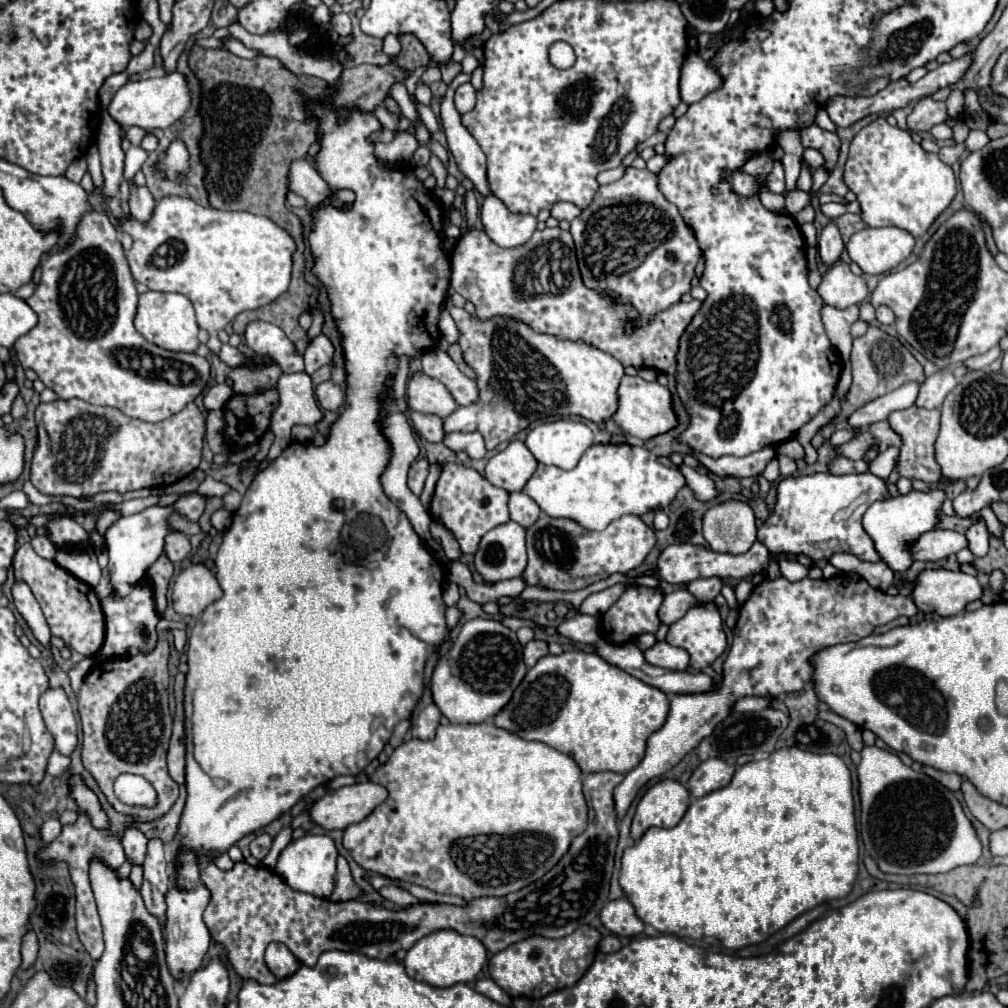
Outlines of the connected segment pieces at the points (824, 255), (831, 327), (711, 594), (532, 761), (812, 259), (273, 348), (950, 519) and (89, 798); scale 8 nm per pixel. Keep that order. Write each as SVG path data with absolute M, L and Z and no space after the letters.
M834 222L826 224L824 230L818 236L818 254L820 254L822 262L826 266L832 266L840 258L842 250L844 250L844 242L840 238L840 232L838 232L836 224Z
M832 306L822 308L822 322L826 334L844 362L850 358L852 348L848 348L848 336L850 336L850 326L856 320L858 320L858 306L850 306L846 310L836 310Z
M708 578L708 580L694 580L686 588L694 592L694 596L698 598L700 604L708 604L708 602L712 602L720 594L722 586L724 584L722 584L720 578Z
M492 722L448 724L448 726L438 728L434 740L412 738L412 740L404 742L402 746L398 746L392 752L392 756L388 758L388 762L384 766L380 766L370 776L370 780L376 784L384 784L388 788L390 796L368 818L346 828L344 848L352 854L352 858L366 872L378 872L388 878L396 878L396 880L404 880L404 882L410 882L416 886L424 886L424 888L430 888L432 892L438 892L438 894L460 896L466 902L470 902L474 898L482 898L482 896L506 896L510 892L522 890L528 884L534 884L536 880L540 880L548 870L552 870L560 862L560 858L568 852L572 840L578 834L582 834L588 824L588 806L586 806L584 792L582 792L582 770L578 768L578 764L568 754L562 754L542 742L528 742L514 732L508 732L504 728L494 726Z
M814 250L808 252L808 268L810 268L810 272L808 272L810 286L816 288L820 284L820 280L822 280L822 276L820 276L820 270L818 270L818 264L816 264L816 252Z
M252 322L246 326L244 342L252 352L288 352L292 344L283 330L268 322Z
M946 516L944 520L940 520L940 528L948 528L948 530L956 530L956 532L966 532L974 522L976 522L976 518Z
M74 776L70 780L70 788L72 788L72 798L78 802L78 806L90 816L90 820L96 824L96 828L108 828L108 818L104 814L104 810L100 808L100 802L98 802L98 796L86 788L82 784L82 778L80 776Z

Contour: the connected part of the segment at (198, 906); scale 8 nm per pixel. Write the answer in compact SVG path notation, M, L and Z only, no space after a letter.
M178 852L176 860L182 864L182 868L174 872L176 886L166 896L166 960L174 978L182 978L184 974L192 974L196 968L200 968L210 946L210 932L202 920L204 908L210 900L210 892L200 880L200 868L192 852Z

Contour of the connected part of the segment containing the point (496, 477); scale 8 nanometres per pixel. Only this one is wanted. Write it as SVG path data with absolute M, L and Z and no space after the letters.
M512 440L486 464L486 478L508 492L520 492L530 476L536 472L538 460L526 448L524 442Z

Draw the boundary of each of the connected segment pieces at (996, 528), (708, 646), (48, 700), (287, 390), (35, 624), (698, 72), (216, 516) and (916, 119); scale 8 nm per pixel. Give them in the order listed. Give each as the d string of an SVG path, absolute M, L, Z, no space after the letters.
M984 508L984 512L980 512L980 516L984 516L984 520L986 520L986 526L988 526L988 532L992 534L992 536L1002 536L1002 524L1000 524L1000 520L996 518L996 514L992 512L992 508Z
M708 604L708 608L694 606L682 616L678 622L670 626L670 644L686 648L690 652L690 666L692 668L704 668L712 664L728 646L724 628L722 628L722 618L718 614L718 608L714 604Z
M50 688L40 698L40 710L46 722L46 728L54 736L56 750L64 756L70 756L78 744L78 728L72 712L72 704L62 688Z
M306 372L296 376L282 376L278 380L278 408L274 408L270 418L270 430L274 432L274 442L266 460L274 460L290 444L290 428L296 424L316 426L324 414L314 398L312 378Z
M16 580L12 586L12 596L14 596L14 604L16 604L18 612L24 616L24 620L28 622L28 626L32 628L32 632L40 640L40 644L50 646L50 628L46 624L46 618L40 610L40 604L36 602L30 586L26 582Z
M688 54L682 76L680 76L680 96L686 104L700 102L706 94L718 90L722 86L722 78L716 66L698 54Z
M220 508L220 510L216 510L214 514L212 514L212 526L214 528L218 528L218 530L224 530L224 528L228 528L228 524L230 524L230 512L226 510L226 508Z
M926 96L908 114L908 130L928 132L934 124L942 124L946 120L948 120L946 102L936 102L930 96Z

